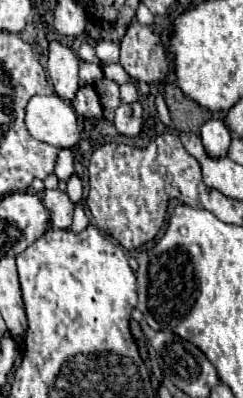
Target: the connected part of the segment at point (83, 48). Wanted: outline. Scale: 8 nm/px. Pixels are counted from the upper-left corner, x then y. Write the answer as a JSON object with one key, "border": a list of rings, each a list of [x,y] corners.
{"border":[[[84,41],[84,43],[80,45],[78,55],[80,55],[80,59],[82,59],[82,61],[92,61],[92,63],[98,63],[98,65],[100,65],[98,57],[94,55],[94,45],[92,45],[92,43],[88,43],[88,41]]]}

